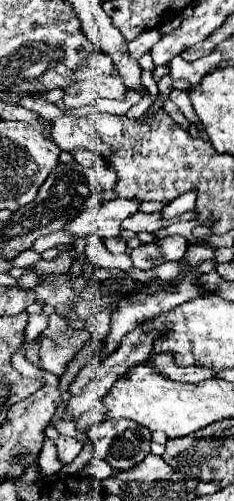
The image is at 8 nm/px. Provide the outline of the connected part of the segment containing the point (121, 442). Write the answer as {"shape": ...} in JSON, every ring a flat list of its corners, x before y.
{"shape":[[130,420,100,422,88,430,88,436,96,458,126,460,130,466,150,452,150,430]]}

